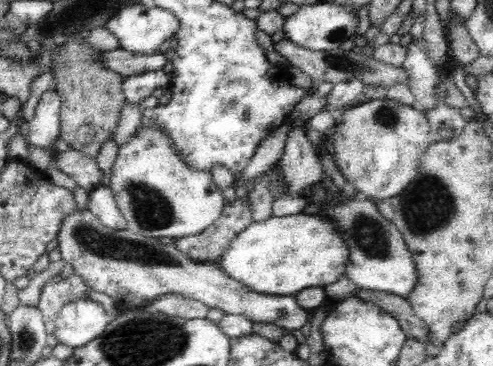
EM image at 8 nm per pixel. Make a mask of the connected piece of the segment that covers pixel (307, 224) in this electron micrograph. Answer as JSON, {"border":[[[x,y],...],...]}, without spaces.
{"border":[[[302,212],[283,218],[272,216],[238,232],[226,246],[226,252],[214,262],[223,274],[250,291],[295,296],[307,288],[324,288],[345,275],[345,260],[349,260],[350,250],[341,236],[335,225],[329,224],[323,216]]]}

